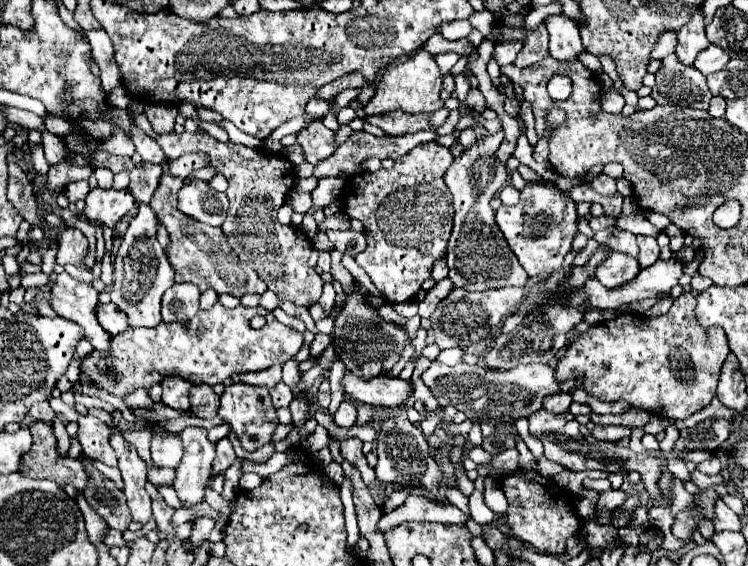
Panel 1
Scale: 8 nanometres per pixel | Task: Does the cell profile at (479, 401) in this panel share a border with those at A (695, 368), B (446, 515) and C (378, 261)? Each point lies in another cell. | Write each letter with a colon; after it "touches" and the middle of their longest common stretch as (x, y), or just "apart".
A: touches (556, 376)
B: apart
C: apart

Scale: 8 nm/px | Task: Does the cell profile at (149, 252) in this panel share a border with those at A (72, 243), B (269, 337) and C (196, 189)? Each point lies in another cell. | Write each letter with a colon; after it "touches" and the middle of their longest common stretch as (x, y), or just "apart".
A: apart
B: touches (144, 327)
C: apart

